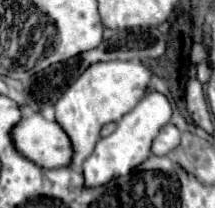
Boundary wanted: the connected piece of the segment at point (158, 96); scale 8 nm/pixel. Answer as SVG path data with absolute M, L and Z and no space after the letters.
M149 93L143 97L119 123L117 129L97 141L95 151L83 163L85 187L101 187L115 177L127 175L131 169L141 165L151 155L151 143L161 127L165 127L171 119L171 105L163 93Z

